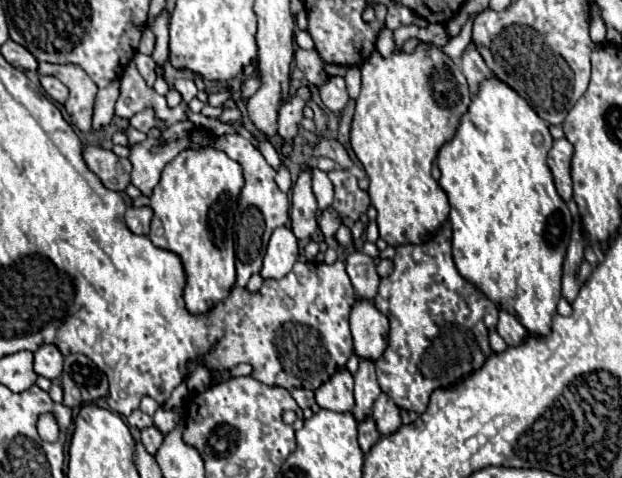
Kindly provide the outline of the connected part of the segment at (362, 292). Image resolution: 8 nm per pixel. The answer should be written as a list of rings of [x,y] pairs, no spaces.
[[[351,253],[345,263],[347,263],[347,275],[359,299],[373,299],[379,287],[379,275],[373,259],[367,257],[365,253]]]

